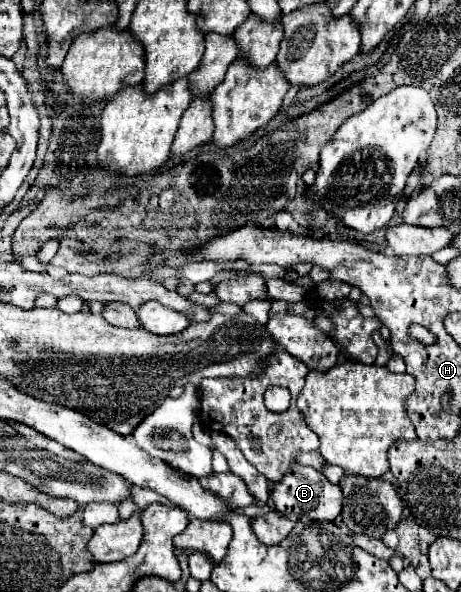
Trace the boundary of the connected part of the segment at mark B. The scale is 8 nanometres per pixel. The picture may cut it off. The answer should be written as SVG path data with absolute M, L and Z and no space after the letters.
M294 463L284 477L274 483L270 489L270 503L274 505L276 511L280 511L286 517L308 517L308 519L318 519L318 521L334 521L340 515L342 509L342 491L338 485L332 485L320 471L314 467L304 467Z

